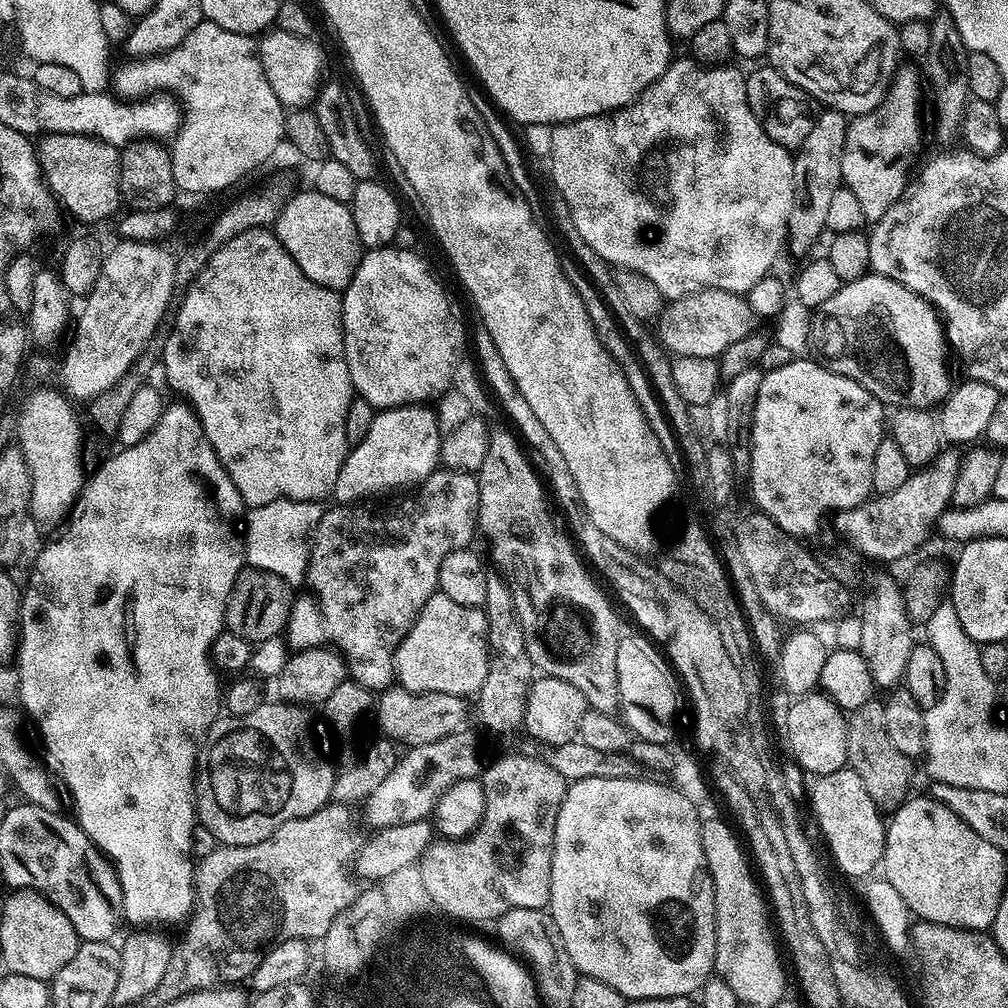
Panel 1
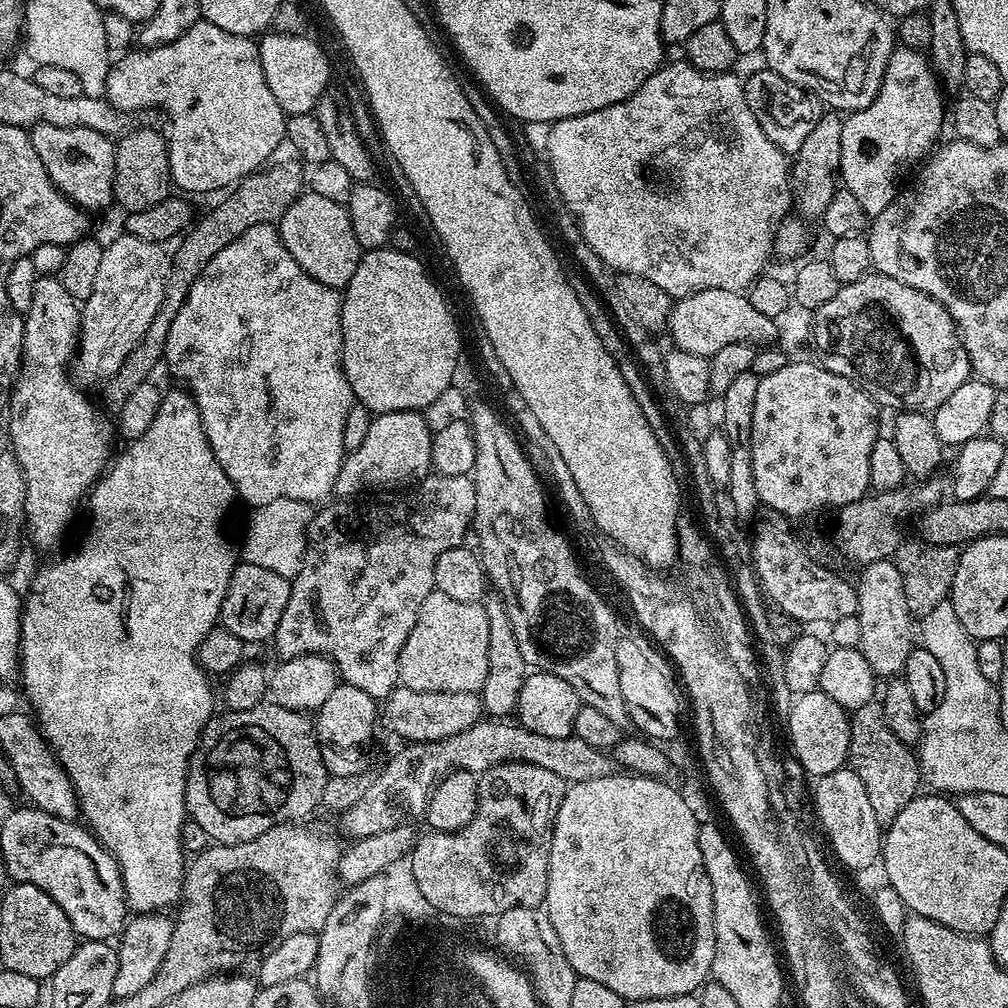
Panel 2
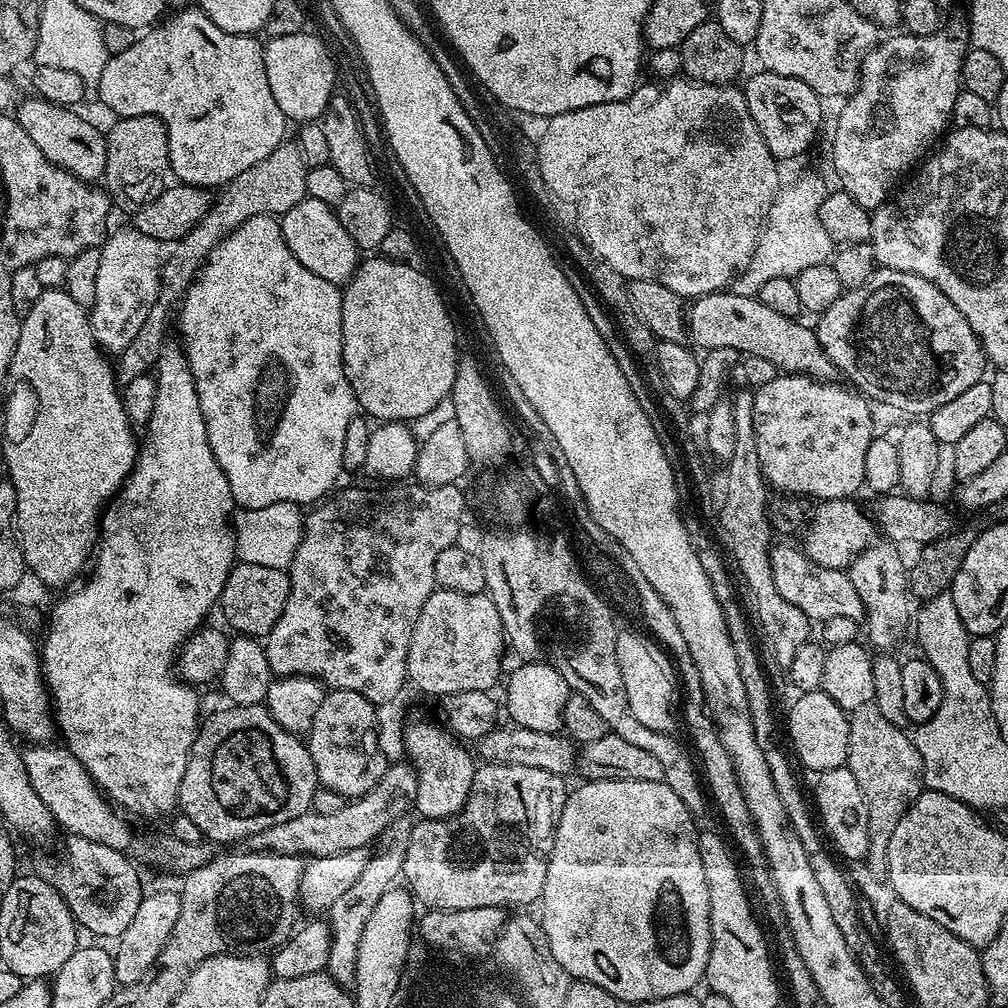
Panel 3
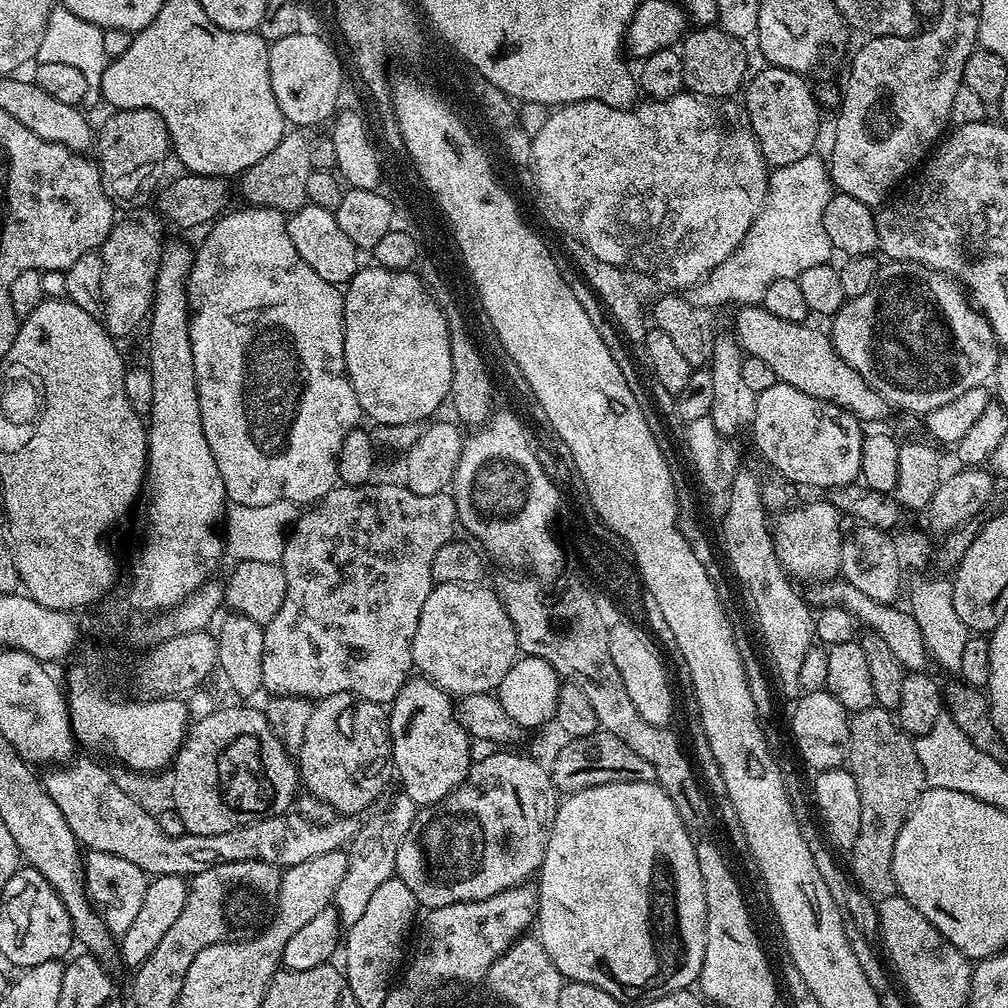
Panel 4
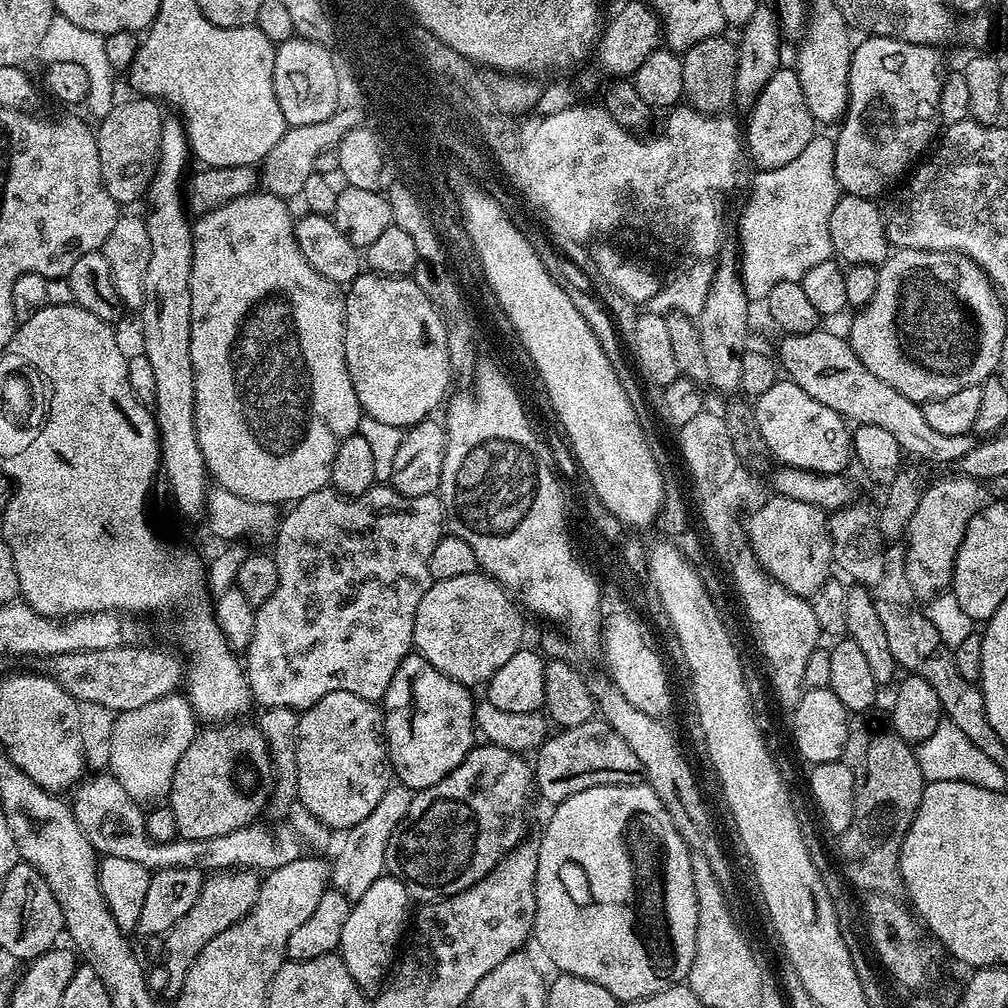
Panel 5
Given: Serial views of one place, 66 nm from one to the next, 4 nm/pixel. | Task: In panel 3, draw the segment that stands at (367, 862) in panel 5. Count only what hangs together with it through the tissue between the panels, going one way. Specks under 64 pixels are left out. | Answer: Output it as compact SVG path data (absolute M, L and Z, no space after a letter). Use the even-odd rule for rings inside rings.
M405 818L396 820L381 833L374 851L371 853L366 870L358 874L354 886L344 893L328 907L326 919L328 928L332 931L330 938L330 958L328 959L327 973L341 986L352 986L355 982L355 966L358 962L359 942L366 922L370 919L375 906L383 894L401 879L404 870L404 859L408 849L408 836L412 832L413 821Z

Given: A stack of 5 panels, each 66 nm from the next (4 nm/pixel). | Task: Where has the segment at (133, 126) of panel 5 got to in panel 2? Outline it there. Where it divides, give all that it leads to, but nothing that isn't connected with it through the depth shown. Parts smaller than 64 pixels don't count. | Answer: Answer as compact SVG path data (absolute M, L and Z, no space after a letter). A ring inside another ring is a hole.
M136 128L133 132L126 132L119 137L121 140L118 140L116 144L116 173L114 174L112 195L115 203L117 205L121 204L124 207L123 211L129 213L146 210L150 206L158 206L158 202L169 199L171 192L168 191L173 191L174 185L170 174L170 166L168 165L167 139L163 135L160 137L152 128Z

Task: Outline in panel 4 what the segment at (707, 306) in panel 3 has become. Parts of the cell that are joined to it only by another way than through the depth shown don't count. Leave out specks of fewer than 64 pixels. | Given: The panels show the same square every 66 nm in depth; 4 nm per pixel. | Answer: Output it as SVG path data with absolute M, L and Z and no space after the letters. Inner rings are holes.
M740 306L735 312L735 340L747 355L762 358L762 362L768 363L779 383L794 386L794 390L802 390L802 394L837 404L855 414L861 422L883 418L886 411L884 400L868 385L866 378L862 378L862 374L858 374L858 370L838 354L827 331L819 332L808 322L782 322L782 318L774 318L774 314L762 306Z

